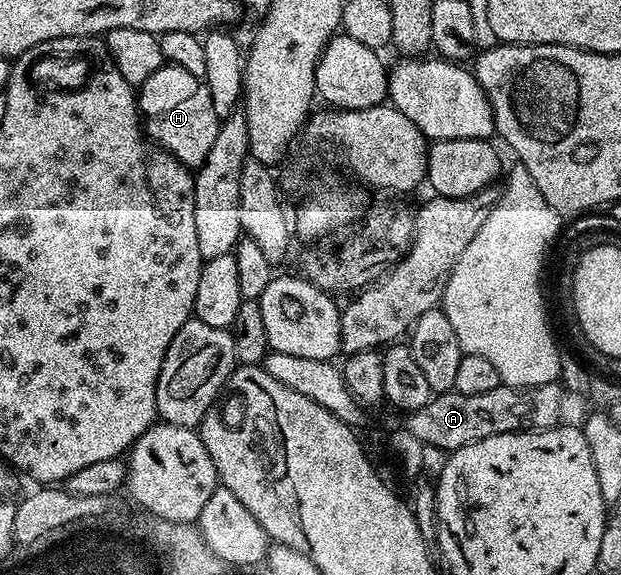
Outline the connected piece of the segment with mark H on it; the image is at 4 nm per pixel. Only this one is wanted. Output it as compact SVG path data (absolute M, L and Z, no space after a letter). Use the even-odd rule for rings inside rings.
M172 64L160 66L139 88L137 109L143 119L143 130L150 142L163 147L190 168L196 168L207 160L215 136L219 136L221 119L211 104L211 92L204 81L191 72Z

